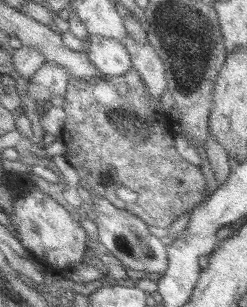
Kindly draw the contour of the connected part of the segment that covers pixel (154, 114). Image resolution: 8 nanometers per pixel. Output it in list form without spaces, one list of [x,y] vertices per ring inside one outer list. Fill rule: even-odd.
[[[130,68],[125,74],[114,77],[92,78],[92,80],[76,80],[75,78],[69,78],[61,108],[65,113],[60,134],[61,142],[63,146],[65,146],[63,155],[66,158],[66,162],[77,172],[78,185],[86,190],[91,197],[97,198],[97,196],[101,196],[101,198],[105,198],[105,200],[112,206],[115,206],[115,208],[125,210],[125,212],[133,214],[135,218],[139,218],[147,227],[153,226],[163,229],[168,228],[172,222],[184,212],[188,212],[195,208],[195,206],[207,196],[207,185],[200,172],[199,166],[192,165],[188,161],[185,161],[173,148],[172,137],[175,131],[174,123],[171,121],[170,117],[163,112],[163,109],[161,109],[159,98],[151,96],[148,89],[144,87],[135,69]]]

